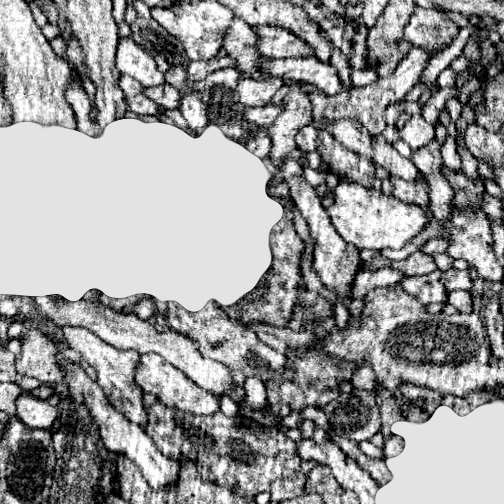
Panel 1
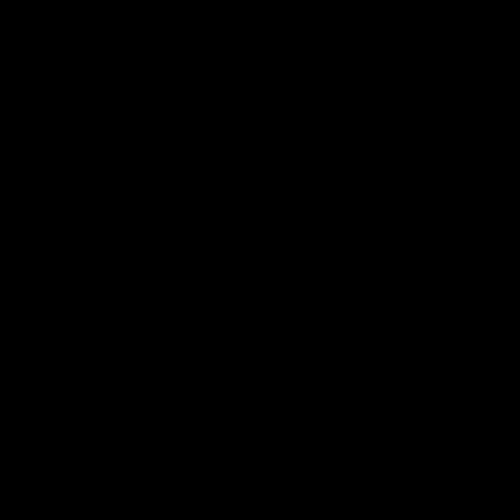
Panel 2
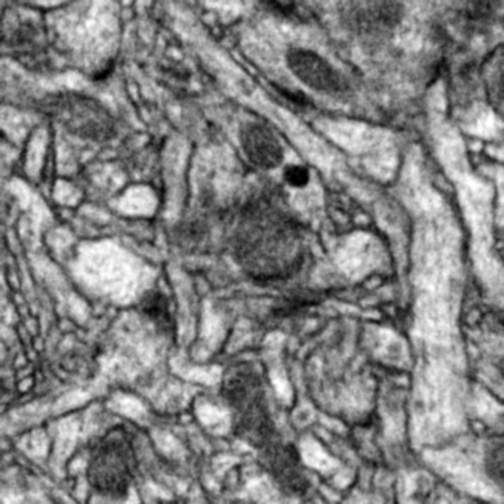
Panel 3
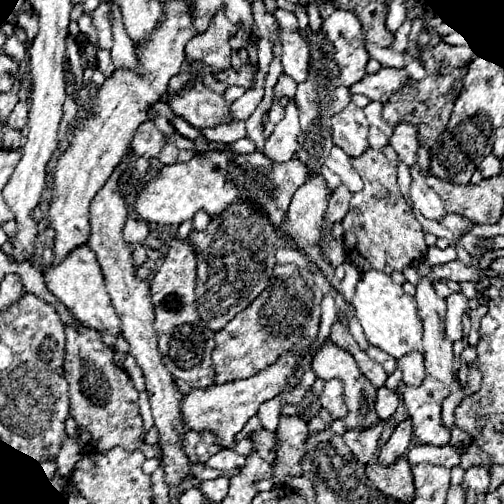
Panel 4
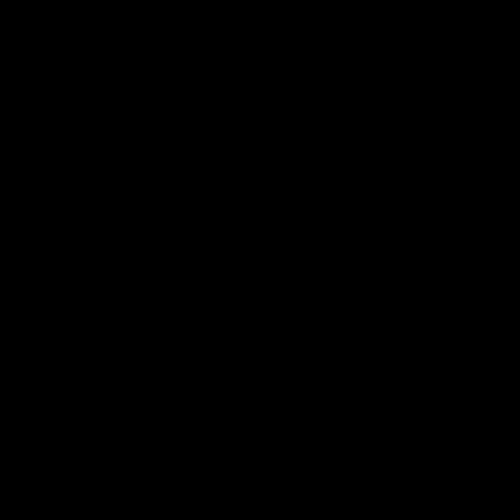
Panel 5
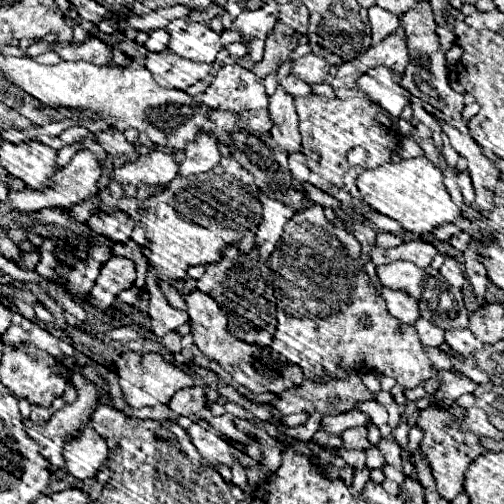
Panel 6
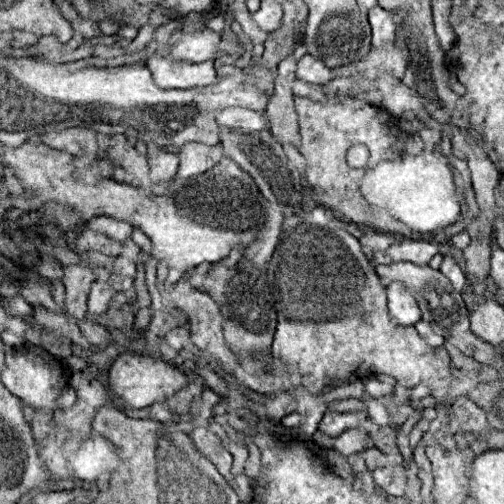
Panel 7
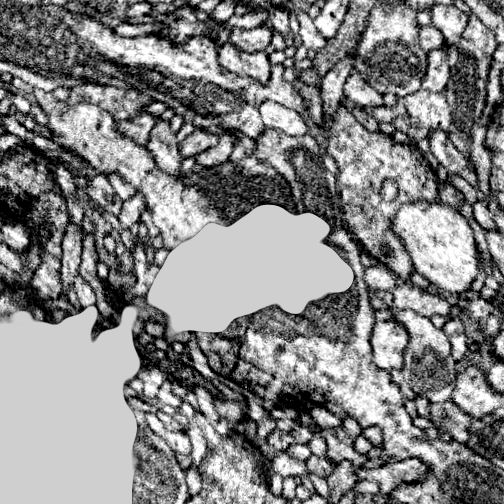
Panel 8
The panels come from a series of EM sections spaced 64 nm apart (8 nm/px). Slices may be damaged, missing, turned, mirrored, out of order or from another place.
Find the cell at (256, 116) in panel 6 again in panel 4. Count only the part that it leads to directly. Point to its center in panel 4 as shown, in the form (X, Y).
(338, 162)

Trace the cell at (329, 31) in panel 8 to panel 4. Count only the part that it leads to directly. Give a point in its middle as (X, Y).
(380, 87)

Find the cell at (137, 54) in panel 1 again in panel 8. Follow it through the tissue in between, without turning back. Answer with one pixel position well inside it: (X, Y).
(258, 66)

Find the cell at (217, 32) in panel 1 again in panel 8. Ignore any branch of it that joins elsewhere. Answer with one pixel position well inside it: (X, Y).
(255, 40)

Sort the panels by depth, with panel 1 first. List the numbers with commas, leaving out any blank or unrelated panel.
1, 3, 4, 6, 7, 8

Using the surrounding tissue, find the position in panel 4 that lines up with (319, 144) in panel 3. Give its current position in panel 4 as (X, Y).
(130, 320)

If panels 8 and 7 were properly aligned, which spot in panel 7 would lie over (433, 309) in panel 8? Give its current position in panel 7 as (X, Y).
(426, 252)

